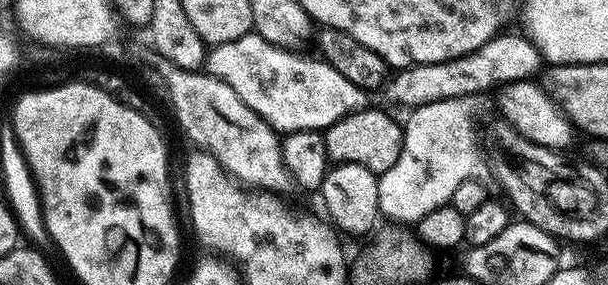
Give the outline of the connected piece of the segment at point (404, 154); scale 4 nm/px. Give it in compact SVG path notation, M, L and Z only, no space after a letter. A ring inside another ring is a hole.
M448 97L435 103L416 106L409 118L403 121L403 147L399 159L388 171L378 176L379 211L381 217L405 227L416 226L423 215L435 211L435 207L450 204L455 195L455 187L466 179L488 182L491 174L489 162L479 144L479 133L473 130L473 109L470 102L463 97Z

